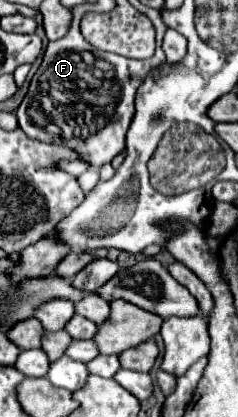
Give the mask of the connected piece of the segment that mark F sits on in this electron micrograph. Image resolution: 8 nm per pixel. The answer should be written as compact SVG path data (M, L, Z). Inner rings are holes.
M70 32L68 36L48 44L48 50L42 58L42 66L40 70L36 70L30 82L28 94L16 112L18 124L26 132L26 136L40 140L40 142L50 142L54 146L70 148L78 154L80 160L88 162L94 168L100 168L112 162L114 156L122 154L126 148L126 132L134 116L134 96L140 86L138 80L132 80L132 74L146 78L154 68L160 68L164 62L166 62L166 56L162 48L160 48L160 54L154 54L152 58L148 58L146 64L132 64L132 60L124 56L108 54L108 52L92 48L84 40L82 34Z

